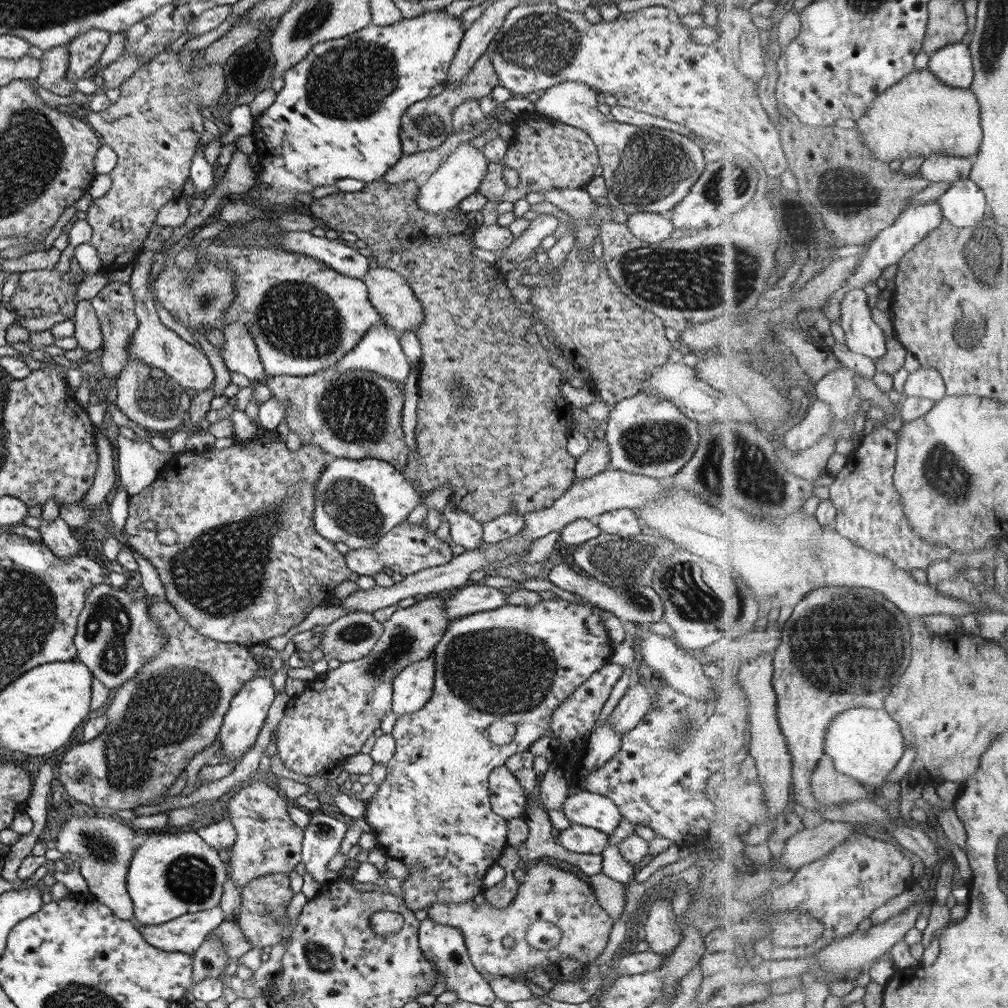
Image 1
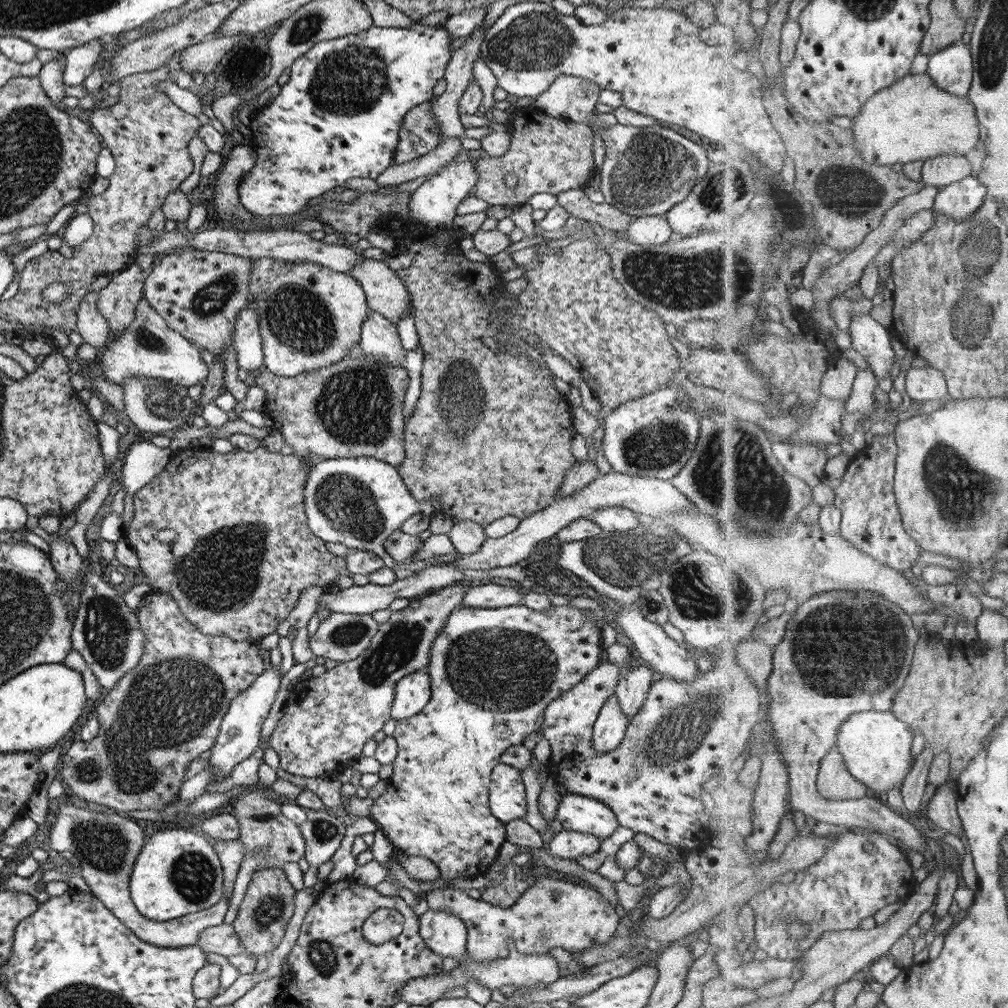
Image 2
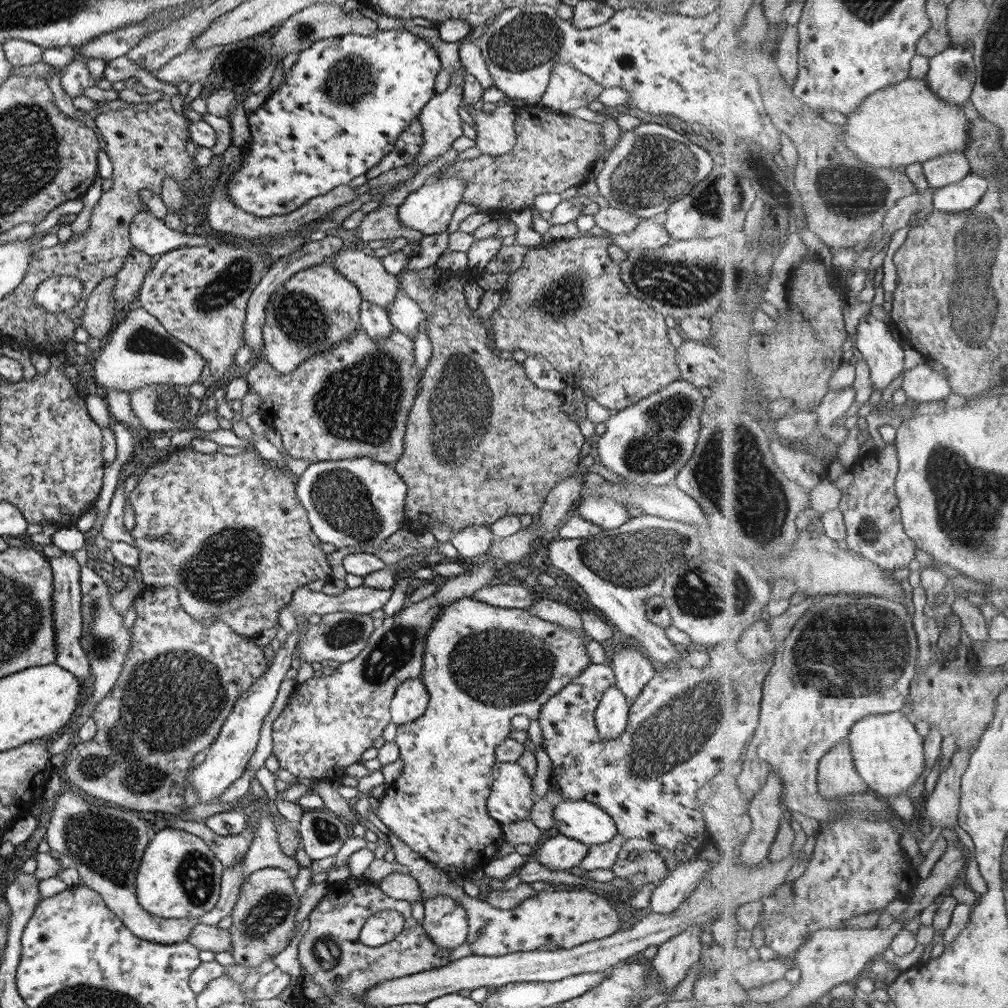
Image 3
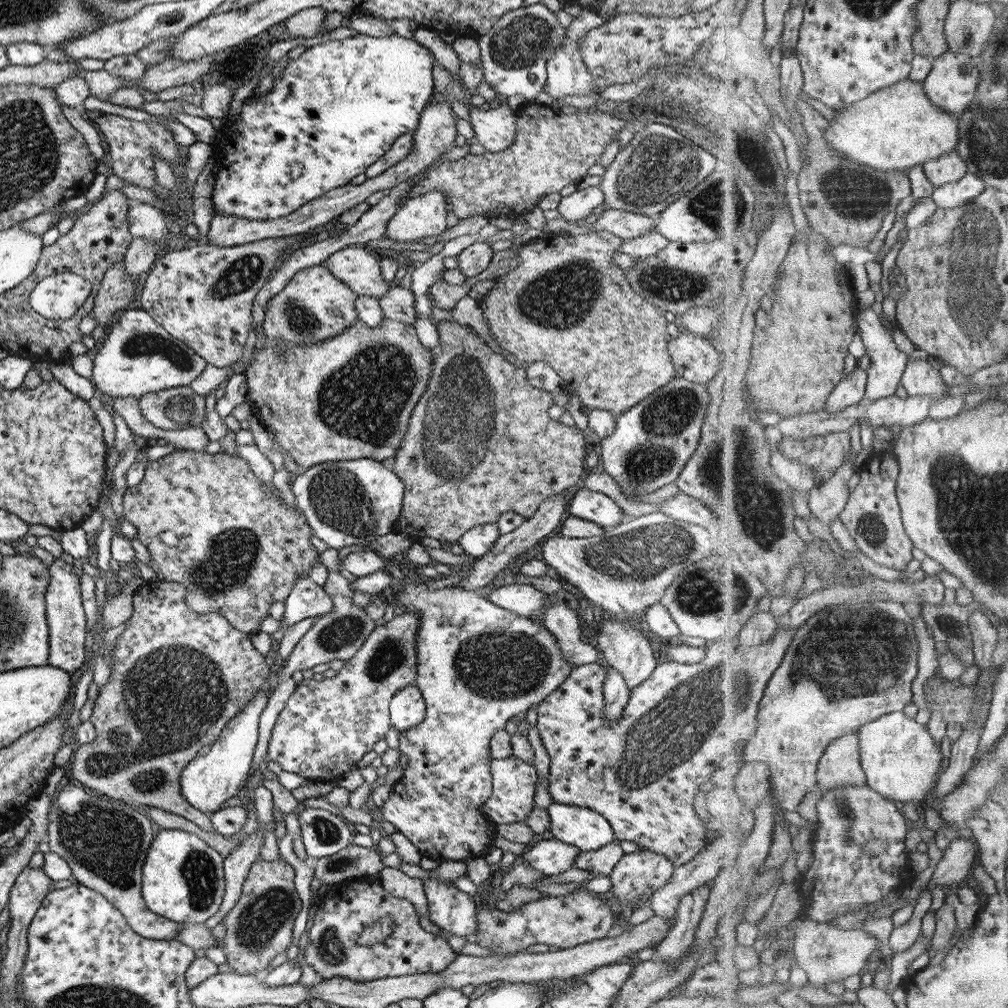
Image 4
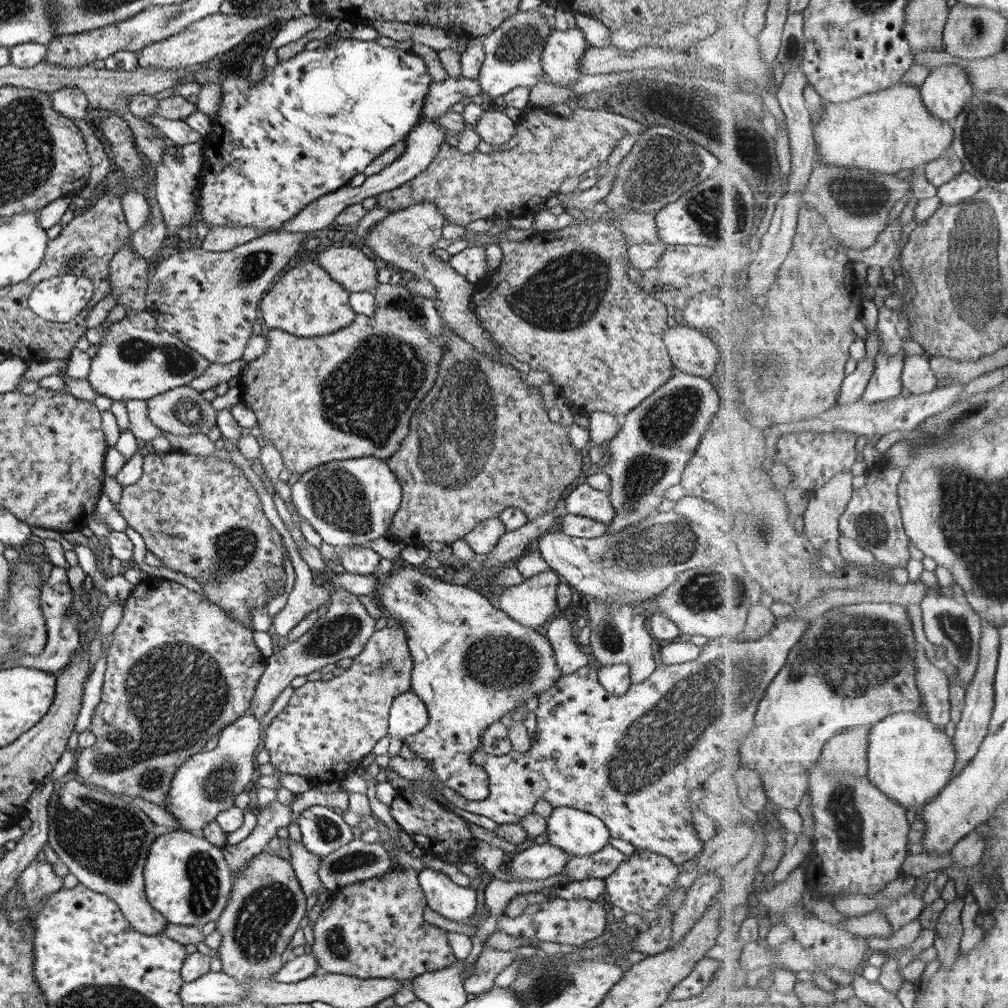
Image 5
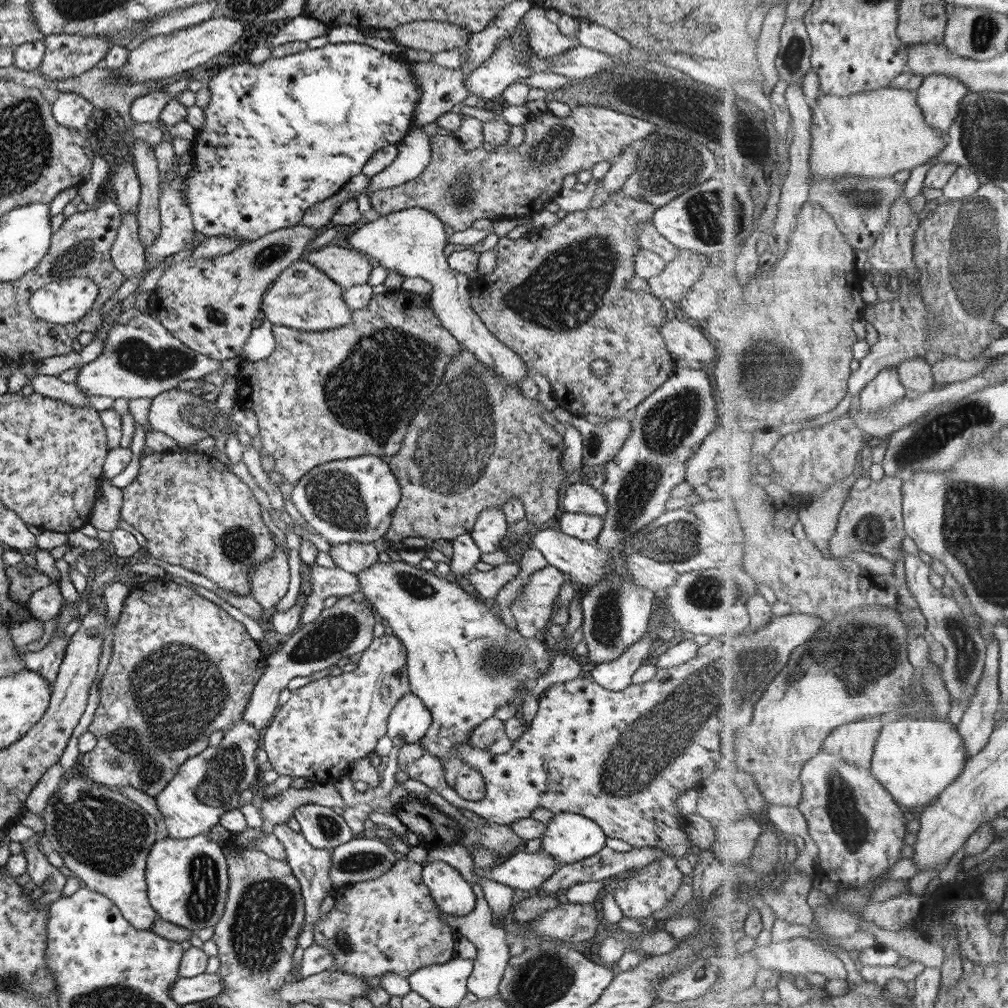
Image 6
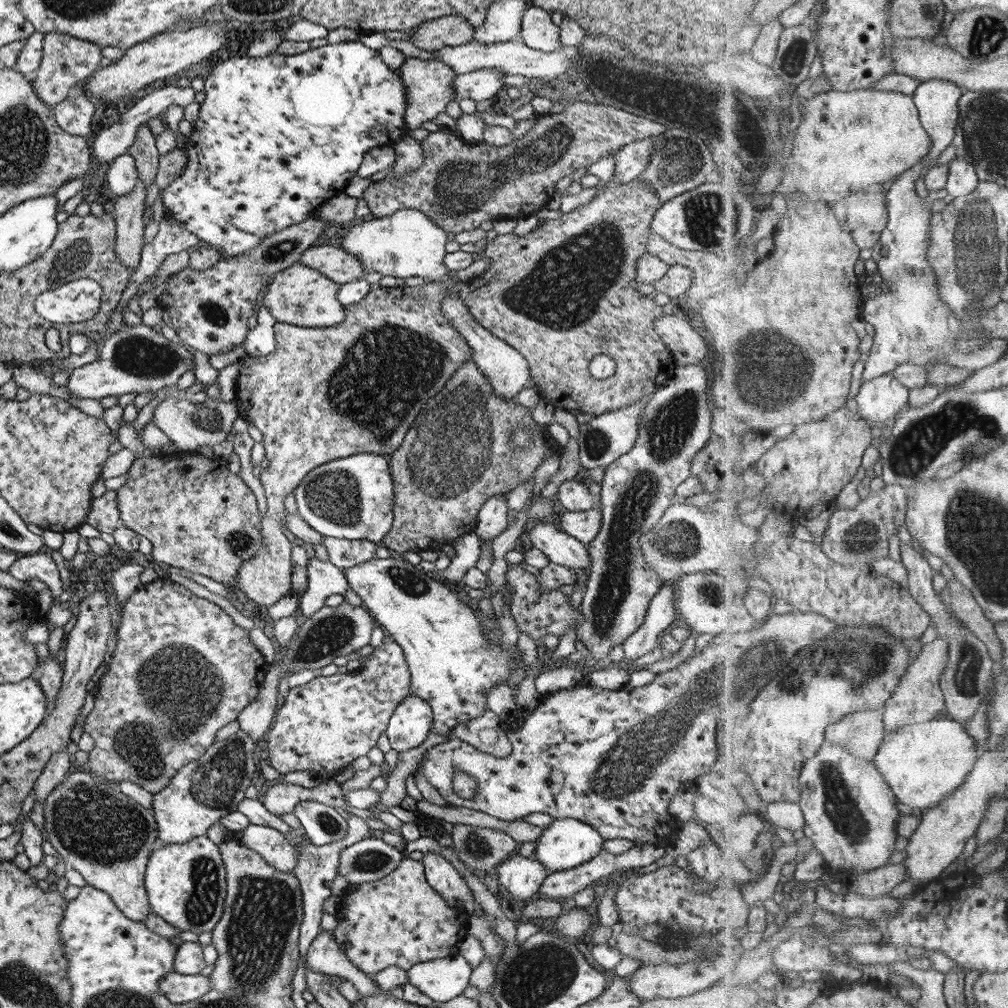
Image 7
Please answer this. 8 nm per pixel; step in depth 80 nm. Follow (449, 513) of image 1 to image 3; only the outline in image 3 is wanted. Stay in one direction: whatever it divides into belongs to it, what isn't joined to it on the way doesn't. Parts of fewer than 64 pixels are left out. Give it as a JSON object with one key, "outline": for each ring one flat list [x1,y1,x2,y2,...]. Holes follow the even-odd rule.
{"outline":[[469,525,451,534,448,541,459,553,460,560,466,561,485,555,494,538,489,526]]}

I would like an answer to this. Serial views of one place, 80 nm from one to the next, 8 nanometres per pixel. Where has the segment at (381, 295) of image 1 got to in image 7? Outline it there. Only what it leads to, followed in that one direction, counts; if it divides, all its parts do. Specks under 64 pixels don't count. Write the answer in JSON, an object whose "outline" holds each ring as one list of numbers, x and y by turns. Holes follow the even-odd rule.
{"outline":[[311,245,299,255,297,261,320,272,338,285,365,276,362,262,356,256,331,245]]}

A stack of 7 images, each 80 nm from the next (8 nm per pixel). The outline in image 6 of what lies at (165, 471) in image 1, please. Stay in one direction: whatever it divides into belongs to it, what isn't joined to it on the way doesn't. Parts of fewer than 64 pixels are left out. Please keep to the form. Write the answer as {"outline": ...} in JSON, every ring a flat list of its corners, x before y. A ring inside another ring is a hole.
{"outline":[[154,452,152,455,141,456,138,461,139,469,136,478,121,489,120,520,130,524,139,534,144,536,145,548,151,559,162,560,167,564,175,564,188,571,199,574,226,592,235,593,239,596,250,594,249,570,251,570,253,566,257,566,257,563,265,562,267,558,273,556,273,552,275,552,275,541,272,541,272,535,261,519,259,510,261,506,259,506,259,503,257,503,255,497,253,497,247,484,241,481,236,475,233,475,233,473,229,471,229,468,227,468,226,463,217,460,217,458,213,456,203,457,197,452,185,453,183,455,174,452]]}

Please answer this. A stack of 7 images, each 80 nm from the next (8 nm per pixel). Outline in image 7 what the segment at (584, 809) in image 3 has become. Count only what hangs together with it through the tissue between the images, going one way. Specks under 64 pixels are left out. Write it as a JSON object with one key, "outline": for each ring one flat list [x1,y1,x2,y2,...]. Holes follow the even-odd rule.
{"outline":[[573,818,553,819,547,828,542,829,539,839,534,842,533,855,536,862,546,869,546,874,567,870,591,860,601,849,603,839,591,825]]}

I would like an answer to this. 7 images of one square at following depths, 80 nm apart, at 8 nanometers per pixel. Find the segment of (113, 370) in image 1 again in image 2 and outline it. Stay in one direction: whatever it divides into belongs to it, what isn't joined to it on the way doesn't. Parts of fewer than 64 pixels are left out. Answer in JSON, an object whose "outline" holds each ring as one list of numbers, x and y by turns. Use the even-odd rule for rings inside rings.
{"outline":[[137,257,111,275,107,285,98,292,98,313,109,325,109,342,121,338,123,329,134,317,142,294,142,272]]}

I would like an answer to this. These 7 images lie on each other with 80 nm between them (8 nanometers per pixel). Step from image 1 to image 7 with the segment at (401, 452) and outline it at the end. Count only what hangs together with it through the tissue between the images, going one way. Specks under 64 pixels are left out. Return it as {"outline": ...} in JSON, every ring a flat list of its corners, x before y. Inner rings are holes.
{"outline":[[426,281,421,286,403,286,403,287,379,287,369,291,363,298,360,298,356,304,344,306,344,316,353,314,353,328,347,336,339,336,339,324,330,327,321,328,300,327,292,324,285,324,274,321,274,350,266,355,254,357,244,356,237,362,240,364,238,375,236,376,235,402,239,414,246,420,250,420,252,425,262,434,262,442,265,451,265,461,262,465,262,474,258,476,266,497,266,510,264,516,260,518,261,550,253,554,251,559,243,560,239,566,239,572,236,574,235,587,233,591,244,598,249,599,257,605,270,607,275,601,283,598,290,591,290,548,291,545,283,535,282,522,286,520,286,510,283,505,283,498,290,492,294,492,301,479,312,469,327,461,351,456,362,452,370,452,378,455,391,454,409,430,413,419,418,415,424,404,437,394,443,388,443,385,449,380,453,373,466,361,472,361,470,350,465,339,458,333,457,329,445,318,440,307,440,300,446,296,446,290,437,288,437,284]]}

